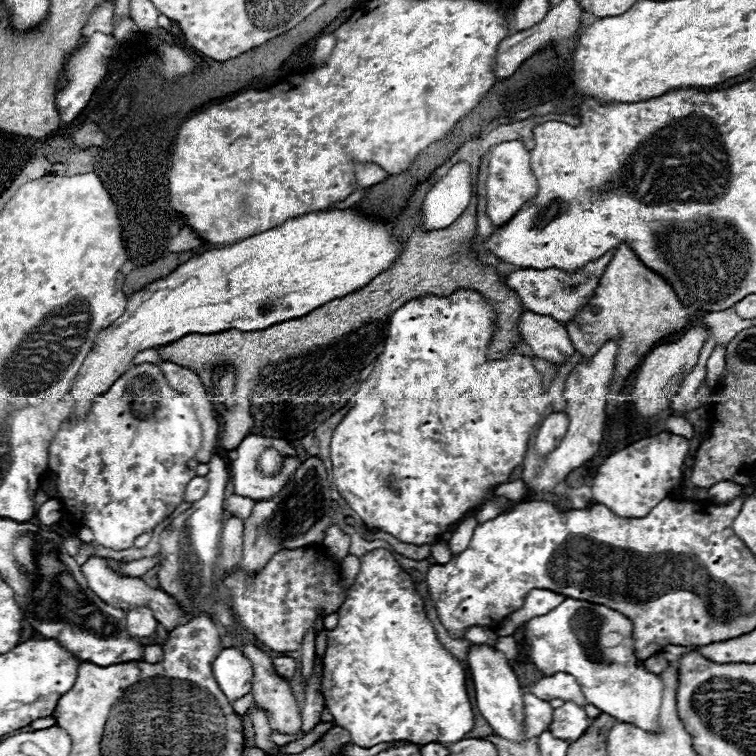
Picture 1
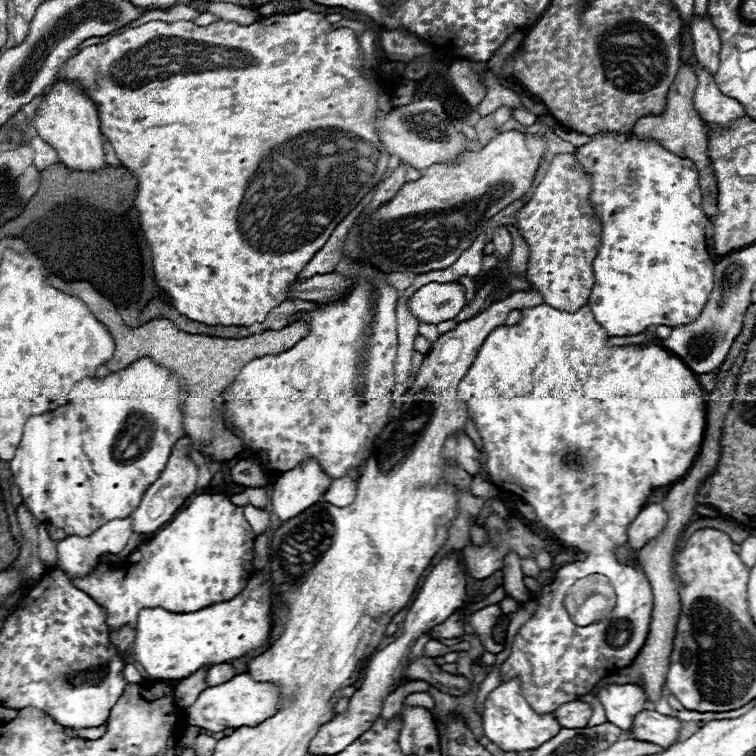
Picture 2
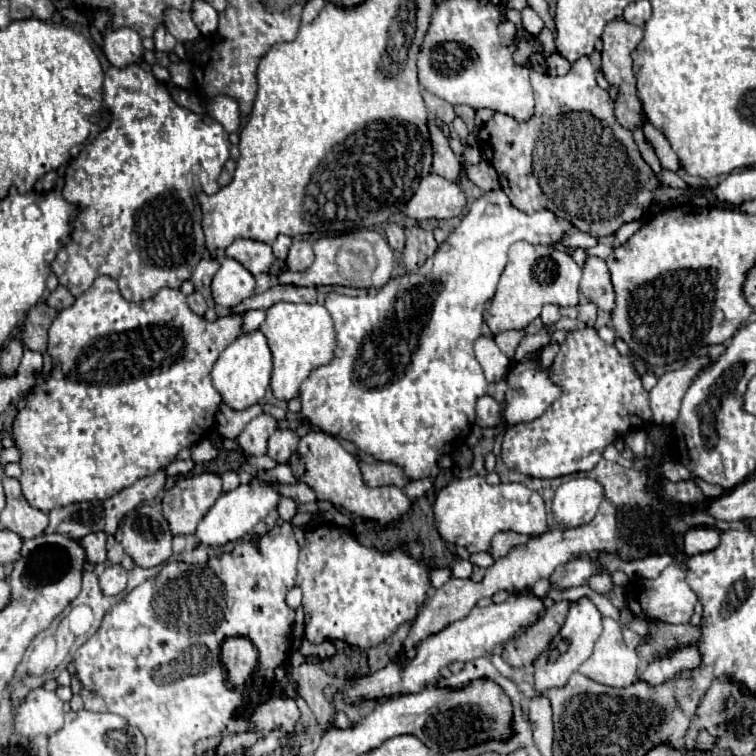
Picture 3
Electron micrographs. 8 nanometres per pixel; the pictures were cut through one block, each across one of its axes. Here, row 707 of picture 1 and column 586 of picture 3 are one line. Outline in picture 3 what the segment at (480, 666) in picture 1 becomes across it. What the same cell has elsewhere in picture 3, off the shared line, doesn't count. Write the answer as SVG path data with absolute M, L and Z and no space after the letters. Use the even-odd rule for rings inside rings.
M570 478L554 496L554 520L566 528L588 524L600 502L604 500L604 486L594 478Z

